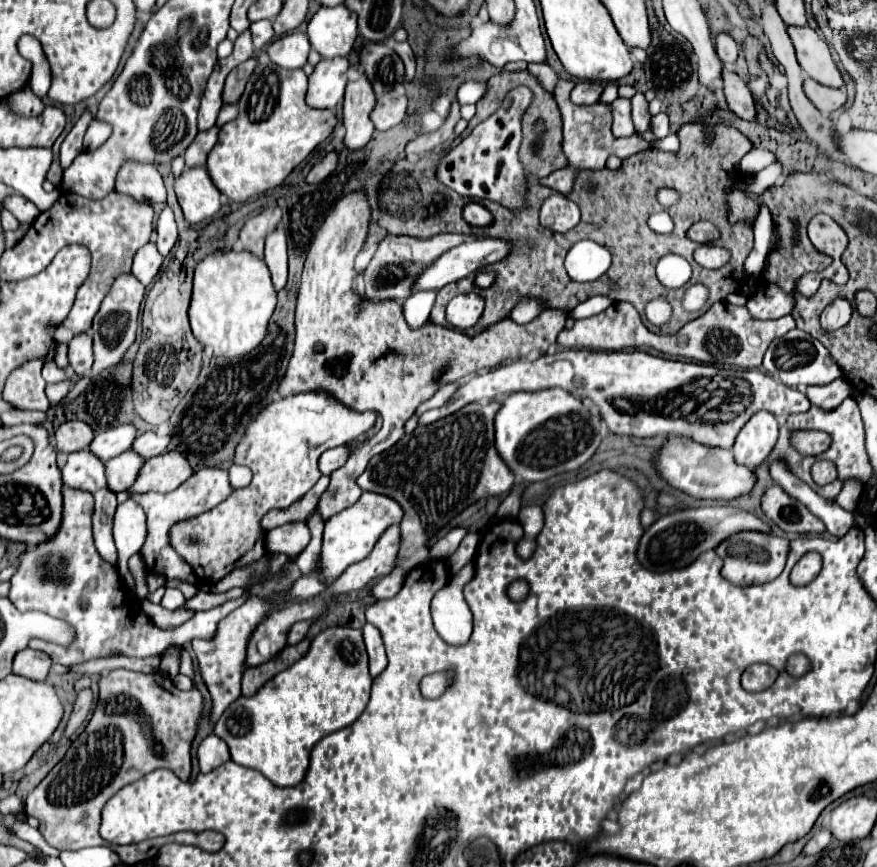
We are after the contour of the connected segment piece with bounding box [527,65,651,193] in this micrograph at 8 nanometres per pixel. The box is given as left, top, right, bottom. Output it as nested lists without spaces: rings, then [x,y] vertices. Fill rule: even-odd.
[[[529,65],[527,67],[537,79],[539,83],[543,83],[543,87],[547,91],[553,91],[553,85],[555,85],[555,91],[553,91],[553,97],[561,109],[561,115],[563,115],[563,151],[569,159],[569,167],[560,169],[551,173],[547,179],[545,179],[545,185],[549,185],[551,189],[559,191],[559,193],[567,193],[571,191],[573,187],[573,179],[575,179],[575,173],[579,169],[603,169],[605,163],[607,163],[607,157],[611,153],[615,155],[625,155],[629,151],[629,147],[633,145],[635,147],[635,153],[641,153],[641,151],[647,151],[651,149],[651,143],[645,141],[639,133],[633,133],[631,137],[623,137],[623,139],[615,139],[613,133],[611,133],[611,121],[613,121],[613,115],[611,115],[611,107],[605,105],[605,103],[599,103],[599,105],[593,105],[593,107],[579,107],[579,105],[573,105],[571,99],[569,99],[569,91],[575,87],[575,81],[567,81],[567,79],[557,79],[555,71],[549,67],[549,65]],[[583,115],[591,115],[589,119],[583,121]]]

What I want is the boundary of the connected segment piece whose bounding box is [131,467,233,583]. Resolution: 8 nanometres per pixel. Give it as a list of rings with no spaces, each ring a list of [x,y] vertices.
[[[201,469],[197,473],[193,473],[183,485],[179,485],[175,491],[171,493],[143,493],[143,495],[131,495],[145,511],[147,515],[147,529],[149,529],[149,535],[147,535],[147,543],[143,545],[143,551],[141,551],[141,557],[149,569],[149,573],[159,573],[159,575],[165,575],[167,579],[183,579],[183,581],[189,581],[189,583],[195,583],[197,577],[195,573],[191,571],[191,565],[185,563],[183,557],[179,557],[179,553],[171,547],[171,541],[169,541],[169,529],[175,525],[175,523],[181,523],[185,519],[191,519],[191,517],[197,517],[205,511],[209,511],[211,507],[219,505],[223,499],[227,499],[227,495],[231,495],[231,485],[229,485],[229,475],[227,471],[223,469]]]

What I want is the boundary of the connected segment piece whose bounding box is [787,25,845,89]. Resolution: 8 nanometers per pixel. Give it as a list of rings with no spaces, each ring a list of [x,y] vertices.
[[[805,25],[805,27],[789,27],[789,37],[795,45],[797,51],[797,61],[801,65],[801,69],[805,71],[805,75],[809,75],[811,79],[819,81],[821,85],[827,87],[843,87],[843,75],[837,69],[829,45],[819,37],[819,33]]]

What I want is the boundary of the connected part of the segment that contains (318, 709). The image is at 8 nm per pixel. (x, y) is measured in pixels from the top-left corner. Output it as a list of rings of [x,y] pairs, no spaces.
[[[327,627],[313,641],[309,651],[295,665],[287,667],[273,679],[269,679],[255,695],[235,699],[227,711],[215,723],[213,733],[221,737],[231,753],[231,759],[243,767],[251,767],[261,771],[269,781],[279,787],[299,785],[309,767],[309,753],[313,745],[325,735],[351,725],[367,707],[371,675],[367,663],[367,651],[363,643],[363,635],[353,627]]]

